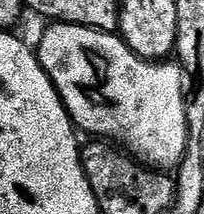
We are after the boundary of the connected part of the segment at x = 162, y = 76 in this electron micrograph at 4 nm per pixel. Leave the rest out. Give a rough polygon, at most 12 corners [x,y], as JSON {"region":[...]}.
{"region":[[49,26],[40,65],[73,126],[175,170],[184,73],[116,33]]}

